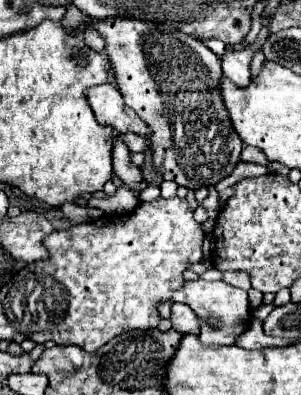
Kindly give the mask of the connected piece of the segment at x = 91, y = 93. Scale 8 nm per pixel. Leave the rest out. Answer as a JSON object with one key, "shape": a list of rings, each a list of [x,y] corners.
{"shape":[[[100,84],[92,86],[84,92],[90,108],[94,110],[96,120],[102,126],[110,126],[118,134],[122,132],[134,132],[138,136],[148,136],[150,128],[138,118],[138,114],[128,108],[122,100],[122,94],[114,84]]]}

